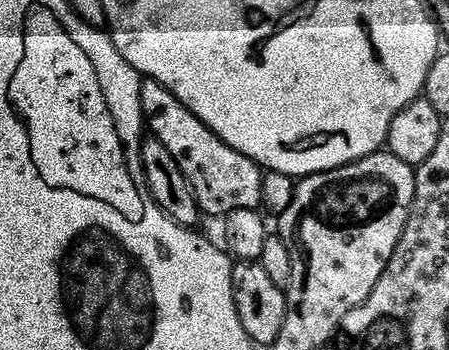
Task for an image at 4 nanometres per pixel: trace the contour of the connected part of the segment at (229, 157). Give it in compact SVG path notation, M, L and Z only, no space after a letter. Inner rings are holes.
M141 78L140 108L144 114L147 130L174 157L178 169L182 169L182 177L190 181L190 189L194 193L196 203L205 216L223 217L234 209L252 209L260 207L262 168L250 157L238 153L226 141L222 141L210 130L170 89L163 87L158 81Z

